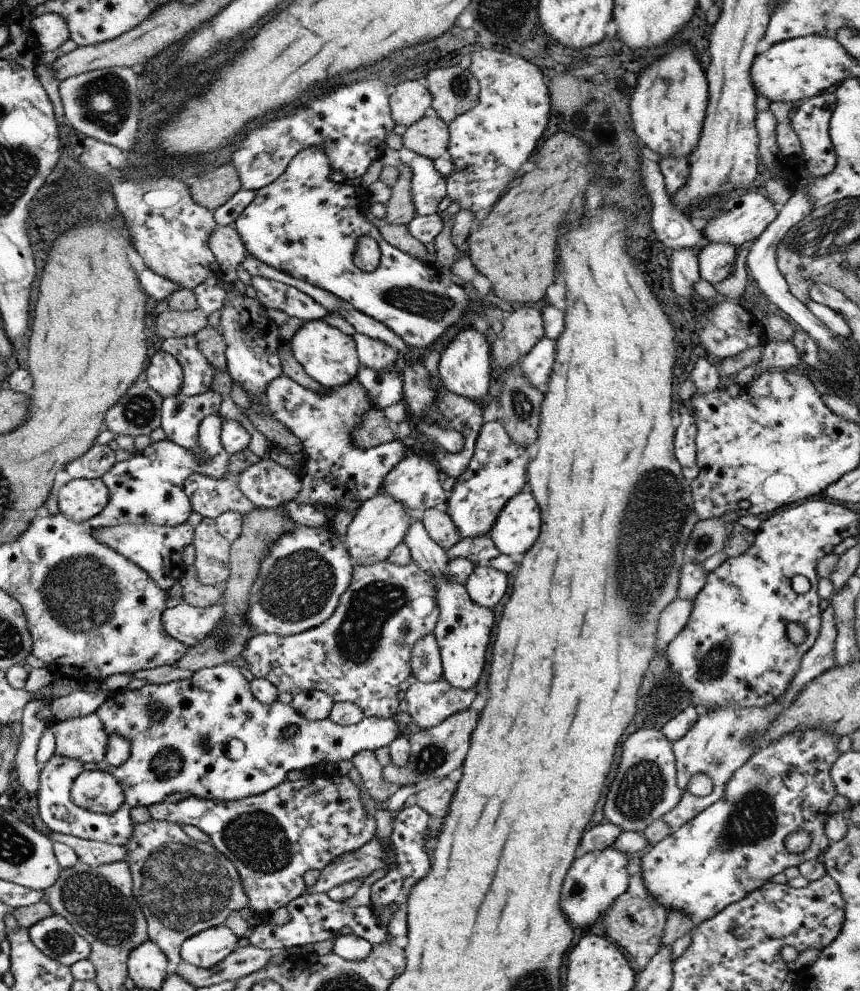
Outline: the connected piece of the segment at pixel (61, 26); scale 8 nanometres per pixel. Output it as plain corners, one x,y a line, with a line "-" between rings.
56,12
32,18
32,30
42,52
59,50
60,45
71,38
66,20

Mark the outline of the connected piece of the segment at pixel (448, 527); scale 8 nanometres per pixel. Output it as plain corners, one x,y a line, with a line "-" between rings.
437,509
425,510
421,522
426,527
426,532
428,532
430,538
432,538
440,548
448,550
460,539
453,520
445,512

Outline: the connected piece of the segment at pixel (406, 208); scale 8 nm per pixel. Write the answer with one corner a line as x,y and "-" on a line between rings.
397,165
400,172
397,183
391,188
392,194
385,205
387,223
407,225
416,215
412,198
412,169
408,165

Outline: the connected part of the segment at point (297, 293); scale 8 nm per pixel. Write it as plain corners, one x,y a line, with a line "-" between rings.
253,276
251,280
258,300
266,309
276,308
276,310
286,312
288,316
296,316
306,322
322,320
328,314
324,306
320,306
314,298
310,298
308,294
292,285
259,276

